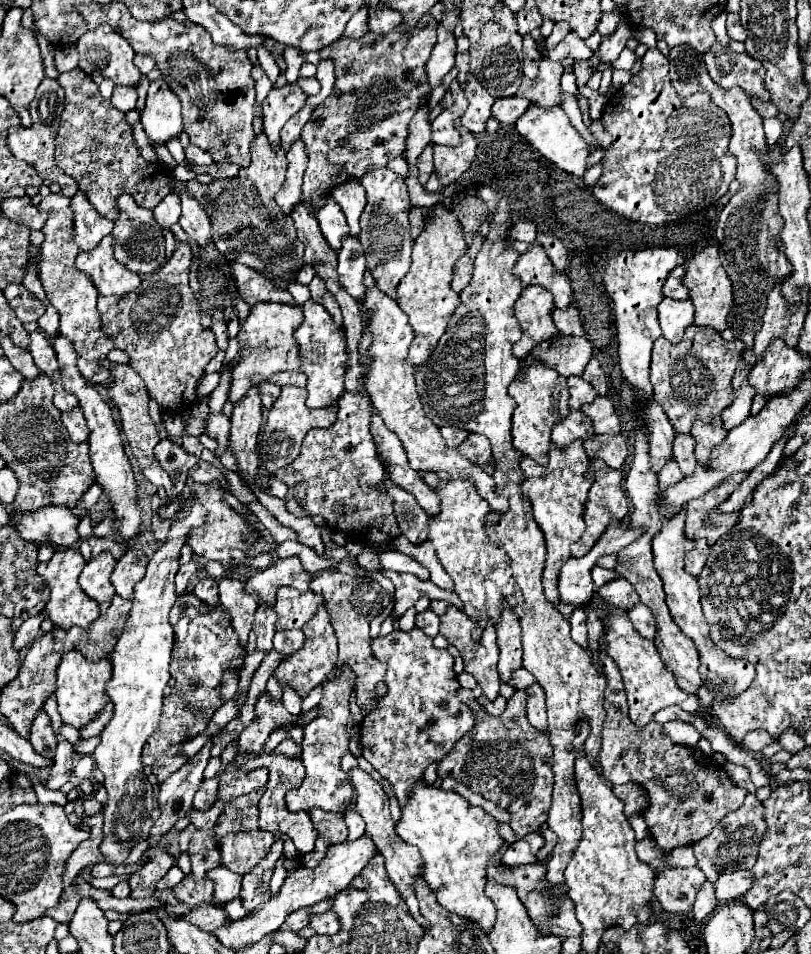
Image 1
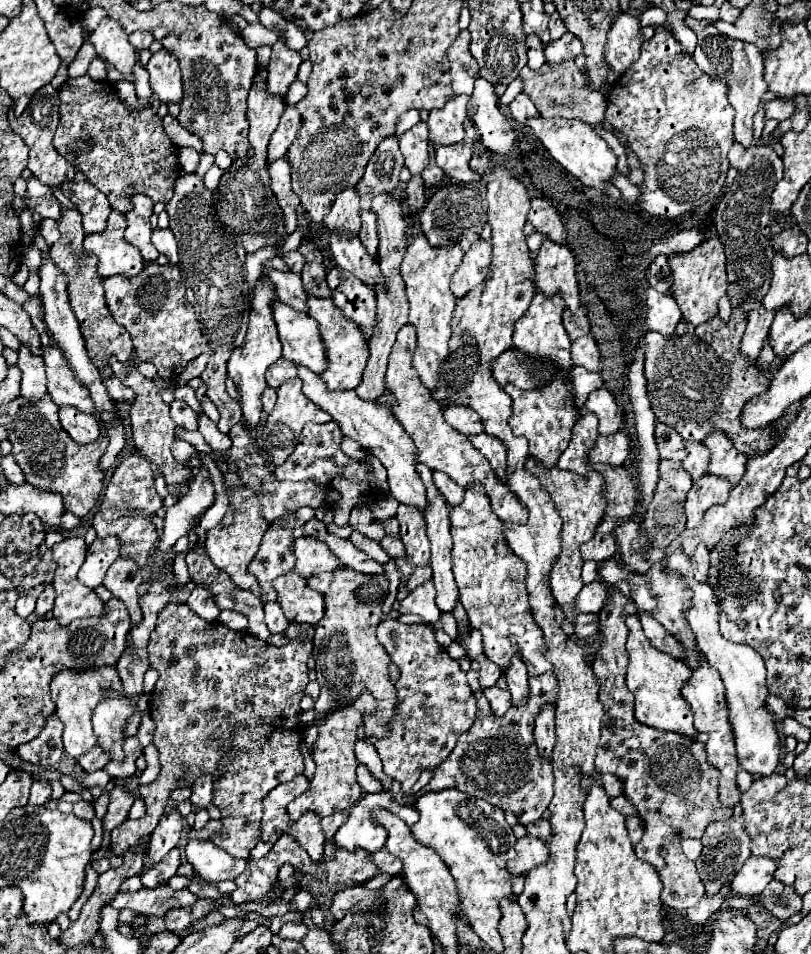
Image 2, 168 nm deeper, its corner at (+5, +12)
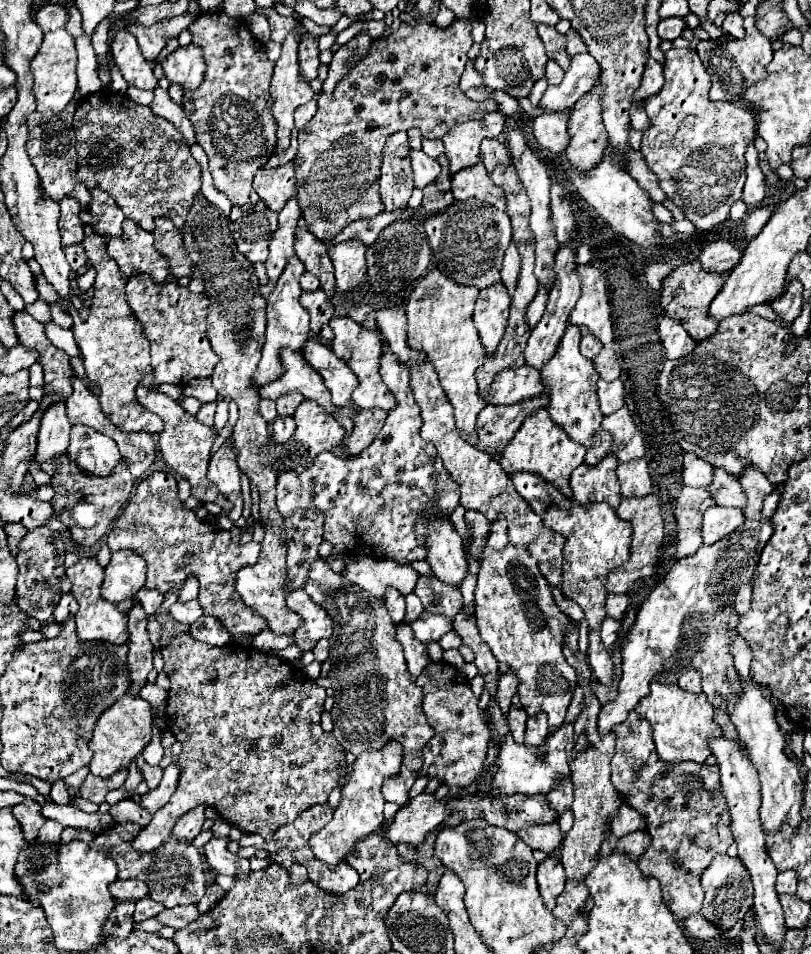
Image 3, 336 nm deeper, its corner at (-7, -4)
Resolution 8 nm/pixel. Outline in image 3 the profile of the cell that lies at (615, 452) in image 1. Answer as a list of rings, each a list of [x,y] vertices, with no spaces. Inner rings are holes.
[[[645,458],[631,460],[629,464],[617,466],[617,478],[625,498],[639,498],[651,494],[651,476]]]

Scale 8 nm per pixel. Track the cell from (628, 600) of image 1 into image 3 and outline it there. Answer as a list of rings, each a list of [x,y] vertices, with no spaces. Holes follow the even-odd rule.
[[[635,712],[617,728],[615,756],[611,760],[613,786],[623,800],[643,814],[647,832],[651,836],[649,848],[641,854],[639,870],[661,882],[663,902],[677,916],[685,918],[701,910],[704,892],[701,889],[701,872],[711,864],[715,854],[725,854],[733,844],[731,816],[721,794],[719,766],[683,764],[677,768],[665,768],[653,748],[653,732],[647,720],[641,720]]]

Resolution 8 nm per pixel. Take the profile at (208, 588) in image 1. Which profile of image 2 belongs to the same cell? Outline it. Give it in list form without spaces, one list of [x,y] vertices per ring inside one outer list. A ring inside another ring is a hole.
[[[197,584],[197,586],[193,588],[193,592],[191,592],[187,604],[193,608],[193,612],[195,612],[197,616],[201,616],[201,618],[205,618],[205,620],[209,620],[209,622],[213,622],[213,620],[219,618],[219,612],[221,612],[221,610],[219,610],[217,602],[213,600],[213,594],[209,592],[209,588],[203,586],[203,584]]]

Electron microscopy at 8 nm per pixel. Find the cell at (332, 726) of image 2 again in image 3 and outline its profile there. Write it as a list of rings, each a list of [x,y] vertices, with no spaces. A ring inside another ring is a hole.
[[[389,742],[377,752],[367,750],[361,756],[357,756],[351,780],[347,786],[343,786],[343,800],[339,808],[335,808],[333,820],[323,828],[323,832],[313,834],[309,840],[313,854],[319,860],[323,860],[329,866],[329,870],[335,870],[341,862],[345,862],[347,856],[355,852],[355,844],[359,840],[363,840],[365,836],[373,834],[377,828],[383,826],[385,798],[381,794],[381,786],[385,778],[399,776],[401,762],[403,762],[403,748],[397,742]]]

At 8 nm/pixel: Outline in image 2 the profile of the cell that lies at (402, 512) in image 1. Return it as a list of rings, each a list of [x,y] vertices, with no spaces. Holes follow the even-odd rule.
[[[399,504],[397,520],[401,526],[401,540],[409,554],[409,564],[427,566],[429,564],[429,538],[425,532],[423,512],[409,504]]]

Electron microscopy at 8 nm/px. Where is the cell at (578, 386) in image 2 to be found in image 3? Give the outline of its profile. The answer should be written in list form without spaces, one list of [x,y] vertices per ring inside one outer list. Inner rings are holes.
[[[599,380],[599,406],[603,416],[609,416],[613,412],[617,412],[623,406],[623,382],[621,380],[613,380],[613,382],[605,382]]]

